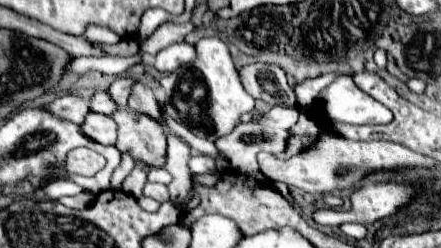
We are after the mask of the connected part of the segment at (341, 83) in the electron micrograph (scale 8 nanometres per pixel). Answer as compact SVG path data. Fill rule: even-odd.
M351 76L337 78L327 86L318 100L325 104L327 116L353 125L384 125L393 119L393 114L375 98L363 94Z

